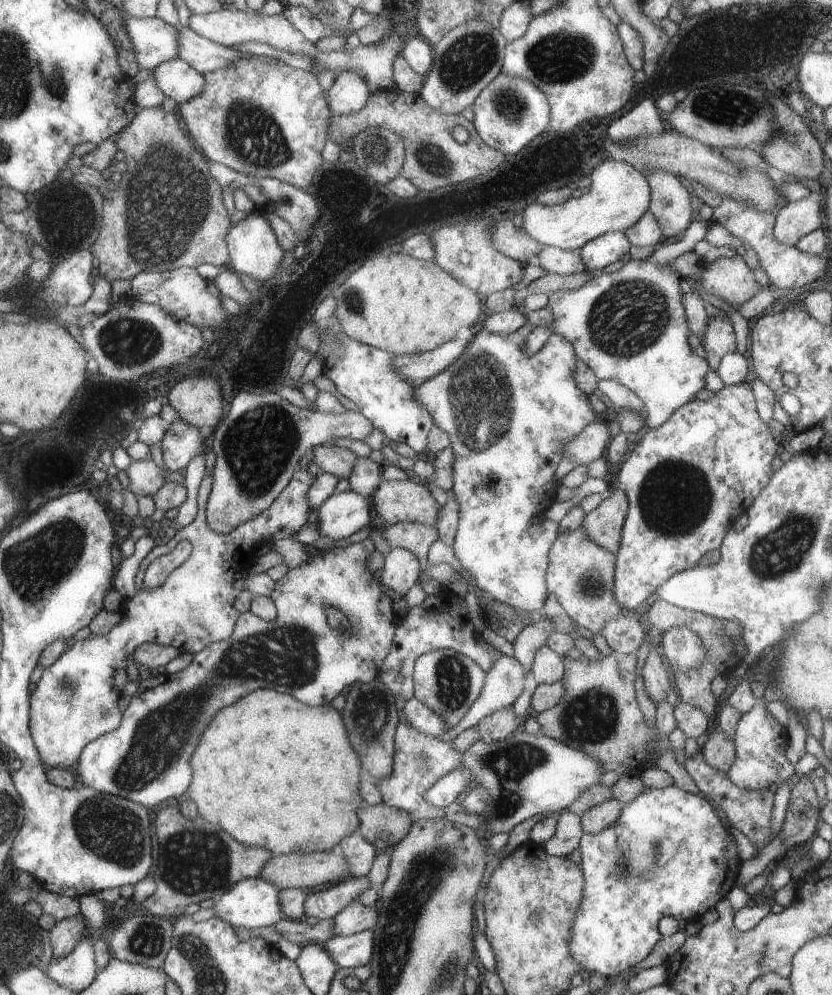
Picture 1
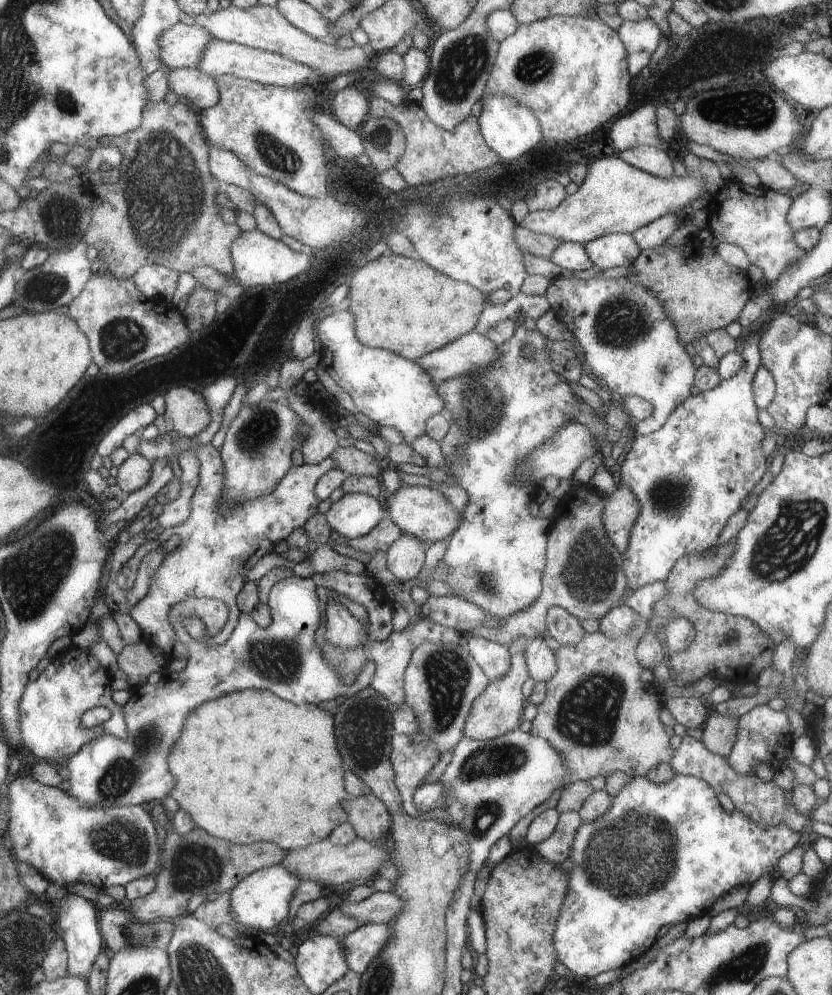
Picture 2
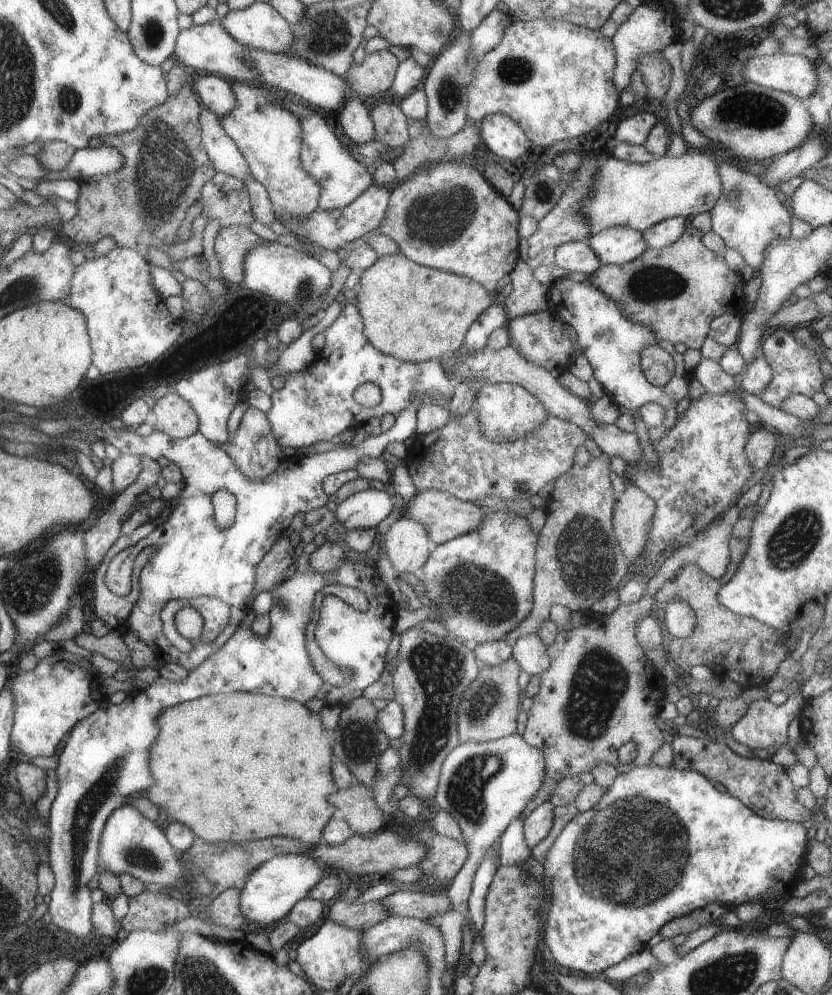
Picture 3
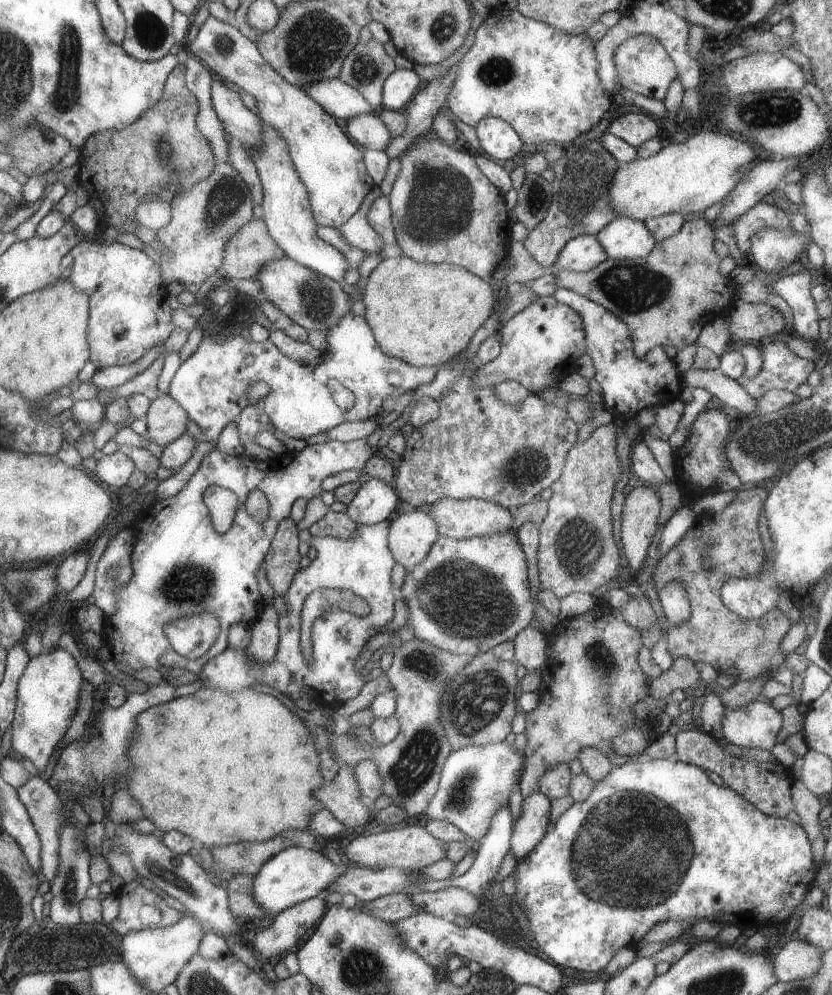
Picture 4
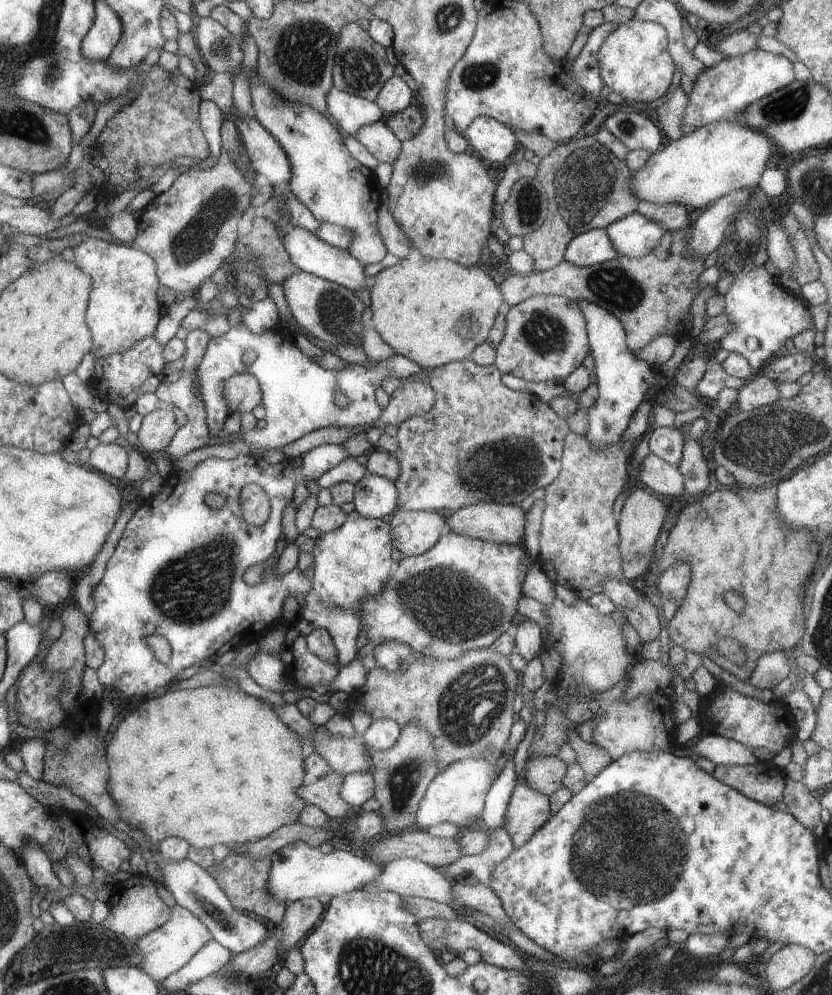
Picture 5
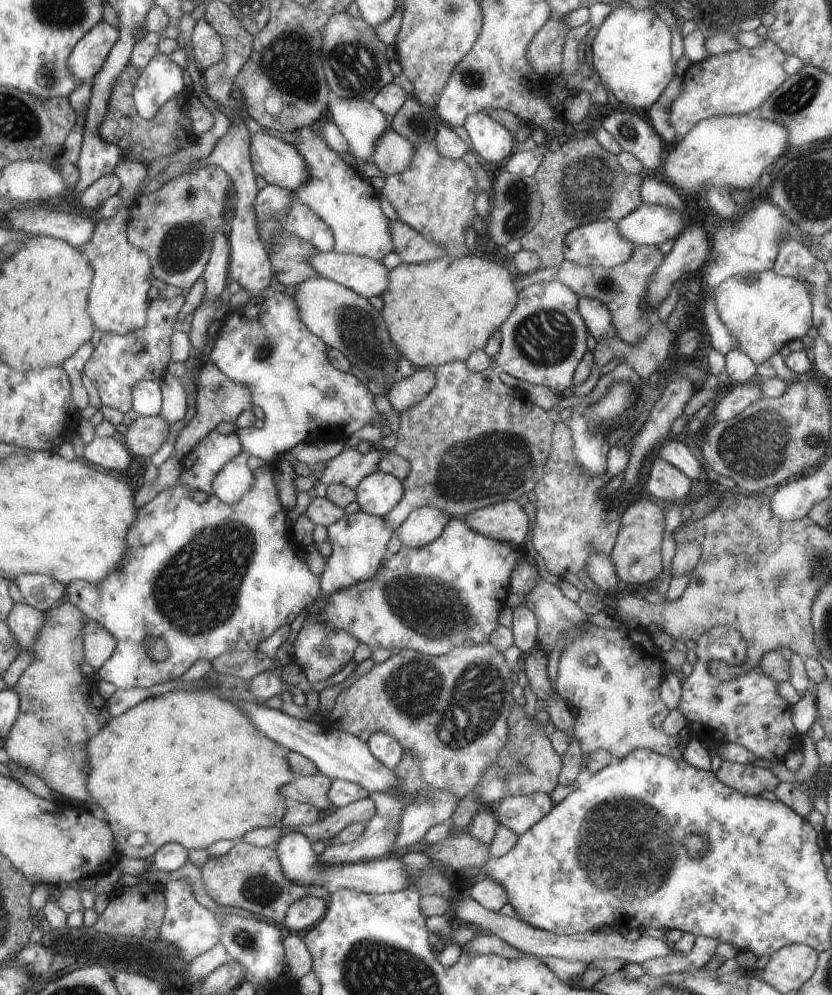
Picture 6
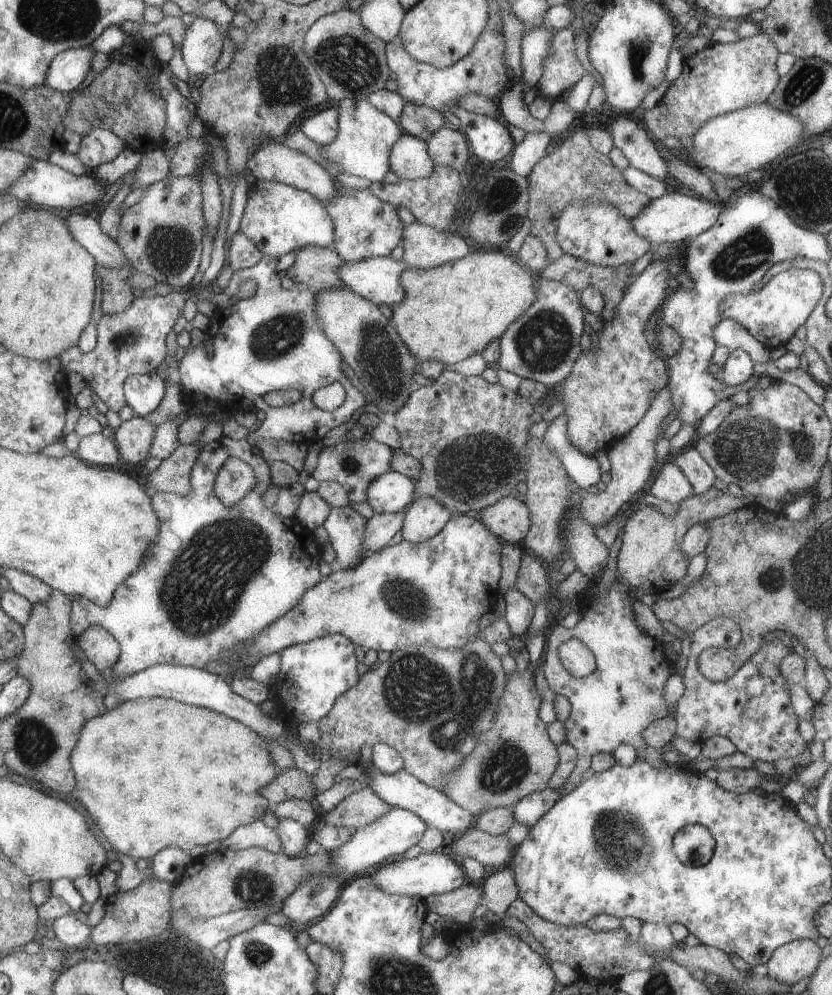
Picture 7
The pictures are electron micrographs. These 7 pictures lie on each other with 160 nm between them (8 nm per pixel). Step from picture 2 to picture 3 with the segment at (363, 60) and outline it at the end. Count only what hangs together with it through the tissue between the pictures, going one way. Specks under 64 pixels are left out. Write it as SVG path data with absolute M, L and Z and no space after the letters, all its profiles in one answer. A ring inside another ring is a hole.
M254 1L248 8L228 11L217 21L249 49L288 53L295 47L294 28L269 3Z

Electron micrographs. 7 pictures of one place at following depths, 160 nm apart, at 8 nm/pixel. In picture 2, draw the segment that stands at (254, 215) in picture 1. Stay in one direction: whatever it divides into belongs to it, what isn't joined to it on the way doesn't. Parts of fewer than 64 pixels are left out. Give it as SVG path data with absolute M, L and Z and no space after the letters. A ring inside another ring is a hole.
M258 229L244 231L232 244L231 253L234 260L233 280L246 288L288 283L295 276L310 271L310 266L312 266L312 256L298 254L298 251L290 250L282 242L278 242Z

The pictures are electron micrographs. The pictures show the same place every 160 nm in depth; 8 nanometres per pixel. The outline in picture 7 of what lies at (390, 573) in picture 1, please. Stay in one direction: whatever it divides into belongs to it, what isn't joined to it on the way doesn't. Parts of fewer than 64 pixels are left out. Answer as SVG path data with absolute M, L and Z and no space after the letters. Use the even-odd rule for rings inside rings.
M420 497L406 508L406 521L401 528L403 540L423 543L439 534L450 522L450 510L432 497Z

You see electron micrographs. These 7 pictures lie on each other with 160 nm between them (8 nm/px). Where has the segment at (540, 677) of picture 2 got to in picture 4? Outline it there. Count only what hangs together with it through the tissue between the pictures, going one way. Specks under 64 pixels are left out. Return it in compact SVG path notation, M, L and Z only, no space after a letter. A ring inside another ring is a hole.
M525 628L513 640L513 660L528 671L542 669L549 664L549 636L538 628Z

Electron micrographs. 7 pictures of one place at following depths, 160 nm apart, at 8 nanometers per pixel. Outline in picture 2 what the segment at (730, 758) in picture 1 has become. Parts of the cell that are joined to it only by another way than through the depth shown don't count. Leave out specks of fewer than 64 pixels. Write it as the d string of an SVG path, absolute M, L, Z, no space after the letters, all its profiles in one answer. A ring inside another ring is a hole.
M718 713L712 714L702 726L703 745L710 752L726 759L737 739L737 720Z

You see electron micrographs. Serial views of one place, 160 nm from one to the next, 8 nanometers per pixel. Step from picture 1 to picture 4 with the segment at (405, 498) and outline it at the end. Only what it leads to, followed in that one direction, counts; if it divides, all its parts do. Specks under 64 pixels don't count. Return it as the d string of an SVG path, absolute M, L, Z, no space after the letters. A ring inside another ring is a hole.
M440 499L428 506L428 512L438 524L438 531L444 537L460 540L472 537L492 536L512 529L513 511L492 501L482 499Z

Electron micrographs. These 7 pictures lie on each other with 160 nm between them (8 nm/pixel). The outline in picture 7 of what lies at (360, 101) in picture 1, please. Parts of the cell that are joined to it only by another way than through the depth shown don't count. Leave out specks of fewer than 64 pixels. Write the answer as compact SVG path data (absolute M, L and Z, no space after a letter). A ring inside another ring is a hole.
M404 133L390 149L389 167L401 180L411 181L428 176L435 164L428 154L428 144Z

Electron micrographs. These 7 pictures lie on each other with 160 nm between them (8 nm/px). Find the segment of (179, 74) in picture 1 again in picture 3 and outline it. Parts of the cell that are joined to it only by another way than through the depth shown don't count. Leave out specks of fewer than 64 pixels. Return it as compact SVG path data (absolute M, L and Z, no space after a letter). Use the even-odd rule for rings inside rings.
M201 74L191 84L194 92L199 93L203 105L219 118L226 116L238 105L230 81L224 77Z

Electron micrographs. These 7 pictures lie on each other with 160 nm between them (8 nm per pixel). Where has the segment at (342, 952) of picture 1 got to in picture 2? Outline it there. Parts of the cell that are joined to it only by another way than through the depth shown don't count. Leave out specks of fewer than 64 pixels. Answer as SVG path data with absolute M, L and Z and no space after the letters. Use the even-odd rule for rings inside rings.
M368 923L342 937L350 970L362 974L390 935L387 924Z

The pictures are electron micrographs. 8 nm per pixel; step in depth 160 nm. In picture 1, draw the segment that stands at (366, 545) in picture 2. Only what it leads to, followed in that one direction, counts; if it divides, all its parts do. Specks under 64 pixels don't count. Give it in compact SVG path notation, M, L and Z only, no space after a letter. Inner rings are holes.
M415 522L396 523L382 530L391 547L400 547L414 553L421 564L426 564L430 546L439 539L439 532L432 525Z

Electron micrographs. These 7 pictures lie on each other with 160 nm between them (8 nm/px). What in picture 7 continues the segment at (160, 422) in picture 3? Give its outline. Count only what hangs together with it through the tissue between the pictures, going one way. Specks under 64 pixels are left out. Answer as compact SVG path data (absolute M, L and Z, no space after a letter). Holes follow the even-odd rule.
M134 417L115 430L116 444L123 453L126 467L148 458L150 444L154 442L155 426L146 417Z

